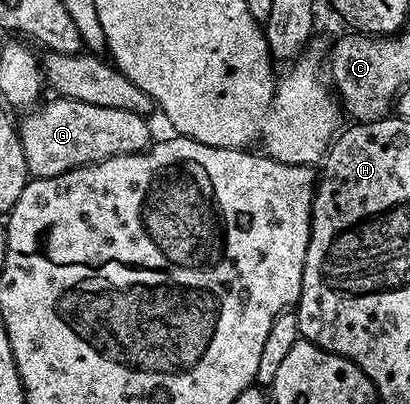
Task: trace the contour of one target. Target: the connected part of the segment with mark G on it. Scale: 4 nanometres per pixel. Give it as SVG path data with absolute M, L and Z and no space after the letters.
M52 97L52 102L44 101L28 109L23 119L17 122L21 148L24 149L27 173L31 178L57 176L66 170L78 166L88 166L91 162L100 162L122 154L141 154L153 141L148 119L137 112L125 112L121 108L101 108L97 104L85 104L72 98Z

